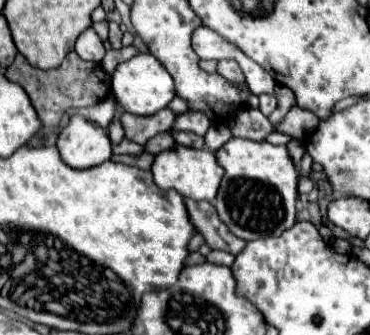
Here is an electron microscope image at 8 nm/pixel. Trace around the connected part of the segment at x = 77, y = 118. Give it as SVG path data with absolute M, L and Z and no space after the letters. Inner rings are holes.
M73 115L69 125L61 129L57 149L61 159L75 169L89 169L111 157L111 141L105 129L81 115Z

